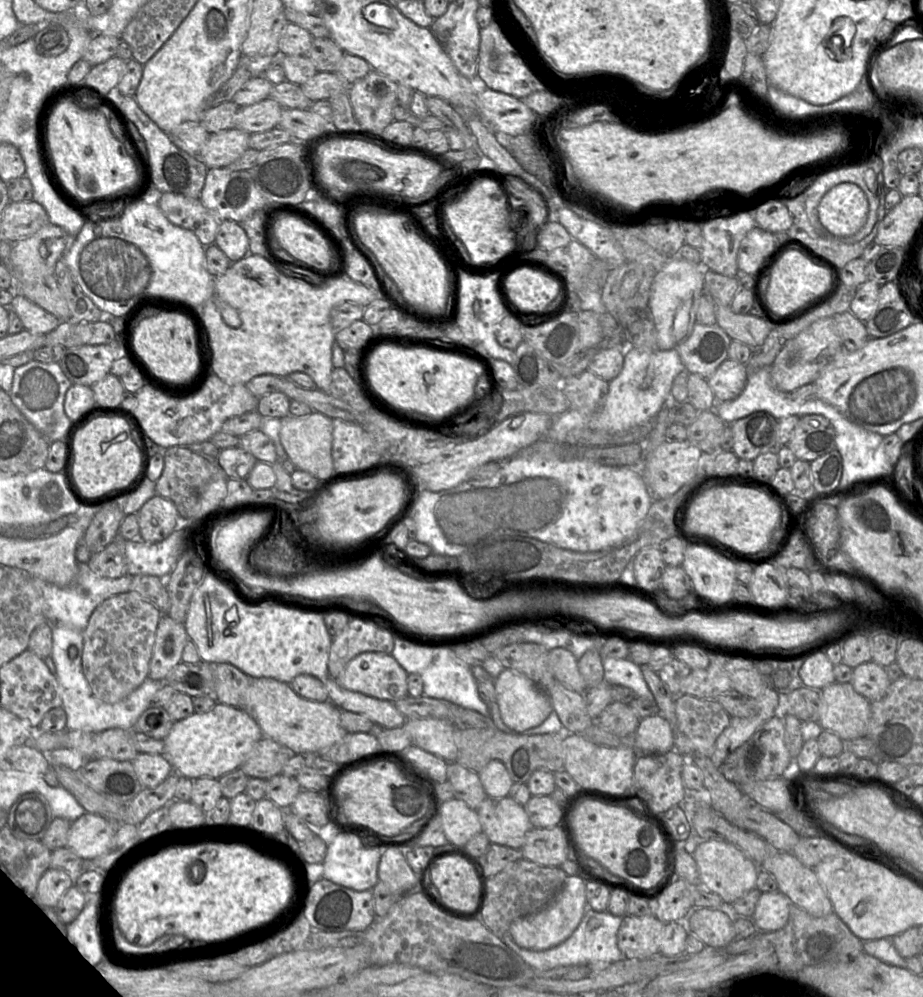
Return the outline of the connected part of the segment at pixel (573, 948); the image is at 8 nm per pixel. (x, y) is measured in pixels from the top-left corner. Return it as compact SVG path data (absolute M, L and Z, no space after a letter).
M587 905L587 909L576 930L568 939L555 947L542 951L521 948L514 942L509 930L501 937L501 940L534 970L546 971L559 966L579 965L597 961L613 963L624 958L623 953L617 946L617 933L622 920L623 917L615 916L608 911L596 912L588 908Z

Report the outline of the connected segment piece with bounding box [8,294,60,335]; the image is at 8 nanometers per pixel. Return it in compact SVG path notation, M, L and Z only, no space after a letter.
M15 294L9 309L13 310L23 323L24 329L34 335L46 335L53 331L60 320L21 294Z

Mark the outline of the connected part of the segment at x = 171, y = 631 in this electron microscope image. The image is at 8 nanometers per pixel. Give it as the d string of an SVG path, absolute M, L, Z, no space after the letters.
M162 614L156 629L148 678L164 681L170 670L182 662L182 653L188 640L184 622L177 622Z

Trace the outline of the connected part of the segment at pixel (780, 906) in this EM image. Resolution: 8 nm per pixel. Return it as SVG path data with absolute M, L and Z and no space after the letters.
M763 892L756 904L752 920L759 932L774 932L788 922L790 901L781 892Z

